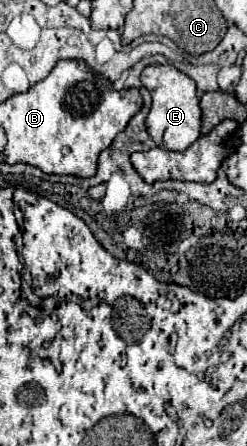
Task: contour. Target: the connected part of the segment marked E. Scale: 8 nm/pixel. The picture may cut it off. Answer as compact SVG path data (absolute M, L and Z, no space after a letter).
M148 65L142 71L142 85L152 95L152 107L146 117L146 129L158 147L168 151L186 151L202 129L202 111L196 95L196 83L170 65Z

